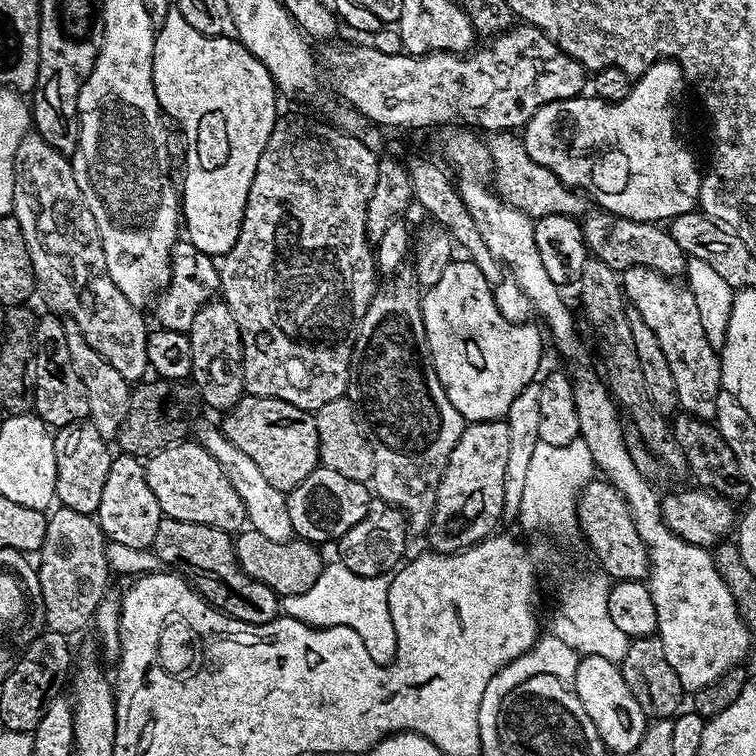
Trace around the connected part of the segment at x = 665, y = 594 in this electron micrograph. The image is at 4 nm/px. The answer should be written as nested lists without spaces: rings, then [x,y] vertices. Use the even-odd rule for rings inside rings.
[[[577,383],[574,387],[574,402],[578,406],[578,430],[579,439],[586,442],[590,450],[590,458],[594,458],[597,473],[608,483],[614,485],[622,494],[626,506],[630,506],[630,518],[634,518],[634,530],[638,530],[638,538],[648,548],[648,578],[647,586],[650,590],[650,598],[654,598],[654,610],[658,610],[658,626],[656,635],[662,642],[662,650],[666,650],[666,659],[670,666],[674,666],[674,674],[682,682],[686,690],[705,688],[707,684],[713,684],[724,673],[741,663],[740,659],[748,652],[748,647],[753,647],[754,641],[748,636],[746,626],[736,609],[734,598],[722,582],[722,574],[718,574],[716,564],[712,561],[712,552],[706,548],[699,548],[674,534],[662,522],[660,510],[661,493],[656,493],[654,485],[648,481],[649,477],[630,458],[630,450],[626,446],[625,423],[622,421],[621,411],[614,401],[607,387],[595,388],[592,384]]]

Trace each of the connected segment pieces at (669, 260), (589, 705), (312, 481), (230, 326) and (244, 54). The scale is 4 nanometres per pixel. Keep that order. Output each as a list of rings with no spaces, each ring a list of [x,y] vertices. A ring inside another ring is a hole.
[[[596,210],[596,213],[593,211],[591,214],[585,215],[582,220],[582,227],[584,229],[584,242],[588,245],[588,251],[593,257],[597,260],[601,260],[603,263],[606,263],[608,266],[612,267],[614,271],[619,274],[623,274],[625,270],[633,266],[639,266],[642,268],[653,268],[656,272],[661,272],[663,276],[671,276],[673,278],[679,277],[679,272],[682,273],[686,268],[686,253],[682,250],[682,246],[678,246],[678,242],[674,242],[674,238],[671,234],[668,233],[667,227],[661,226],[656,222],[645,222],[642,220],[631,220],[630,218],[622,218],[621,216],[616,216],[612,212],[605,212],[603,210]]]
[[[580,656],[577,662],[574,691],[582,702],[582,707],[586,709],[586,714],[590,714],[590,722],[594,722],[594,730],[598,730],[609,753],[626,754],[634,750],[638,742],[642,742],[642,734],[648,728],[650,721],[645,716],[642,706],[638,706],[638,698],[630,694],[630,686],[626,686],[617,661],[597,656]]]
[[[318,466],[294,491],[287,493],[287,497],[293,533],[310,544],[324,546],[327,540],[339,541],[350,526],[362,522],[370,503],[370,488],[367,483]]]
[[[211,300],[196,312],[187,334],[190,338],[191,381],[199,386],[200,396],[208,407],[227,412],[245,395],[244,351],[233,312],[224,301]]]
[[[179,14],[170,15],[167,23],[156,33],[152,47],[152,77],[163,115],[169,121],[177,120],[181,124],[184,140],[188,143],[188,157],[184,160],[184,188],[182,184],[182,224],[187,239],[204,254],[223,258],[231,250],[232,243],[238,242],[248,184],[254,182],[256,160],[262,158],[264,143],[272,133],[272,96],[276,83],[270,70],[264,69],[258,58],[250,56],[239,40],[209,38],[193,32]]]

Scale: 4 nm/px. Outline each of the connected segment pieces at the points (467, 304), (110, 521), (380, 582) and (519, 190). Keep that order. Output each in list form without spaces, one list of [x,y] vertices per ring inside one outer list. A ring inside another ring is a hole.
[[[468,258],[453,259],[442,278],[423,293],[420,305],[426,352],[454,410],[468,422],[507,417],[510,402],[537,379],[541,329],[532,322],[502,318],[494,288]]]
[[[113,455],[110,474],[106,474],[106,487],[102,489],[102,502],[94,513],[105,537],[114,543],[140,549],[151,549],[154,534],[162,513],[150,482],[146,482],[145,465],[136,456]]]
[[[339,562],[325,563],[324,569],[318,574],[318,582],[310,586],[302,594],[283,597],[283,615],[293,616],[304,624],[314,628],[330,626],[350,626],[358,638],[362,638],[362,646],[379,664],[390,664],[396,659],[398,633],[394,612],[388,609],[388,591],[394,588],[388,576],[359,576]]]
[[[501,130],[491,137],[490,153],[492,167],[490,180],[494,190],[510,206],[522,210],[528,216],[539,218],[542,216],[570,216],[580,218],[589,211],[590,200],[587,195],[577,189],[568,188],[546,166],[538,166],[530,154],[526,154],[523,139],[508,130]]]

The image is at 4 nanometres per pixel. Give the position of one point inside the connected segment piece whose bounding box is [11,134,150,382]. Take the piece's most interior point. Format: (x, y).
(69, 269)

